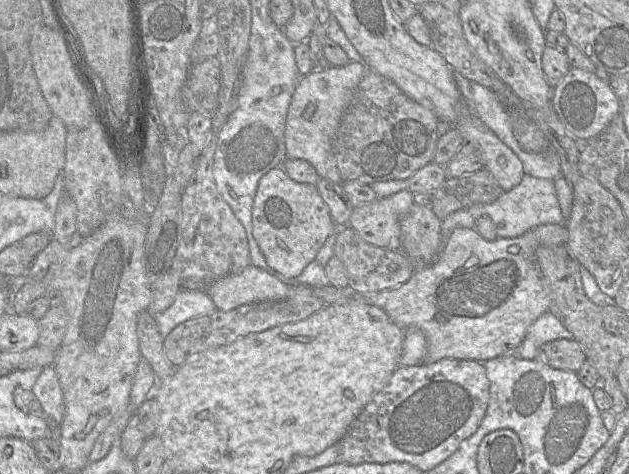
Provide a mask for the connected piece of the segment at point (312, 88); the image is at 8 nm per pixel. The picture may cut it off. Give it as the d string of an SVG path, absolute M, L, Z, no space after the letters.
M350 61L341 67L314 69L308 75L300 78L293 93L286 119L287 158L306 160L315 168L320 178L339 184L343 182L333 153L333 139L367 69L361 62Z

